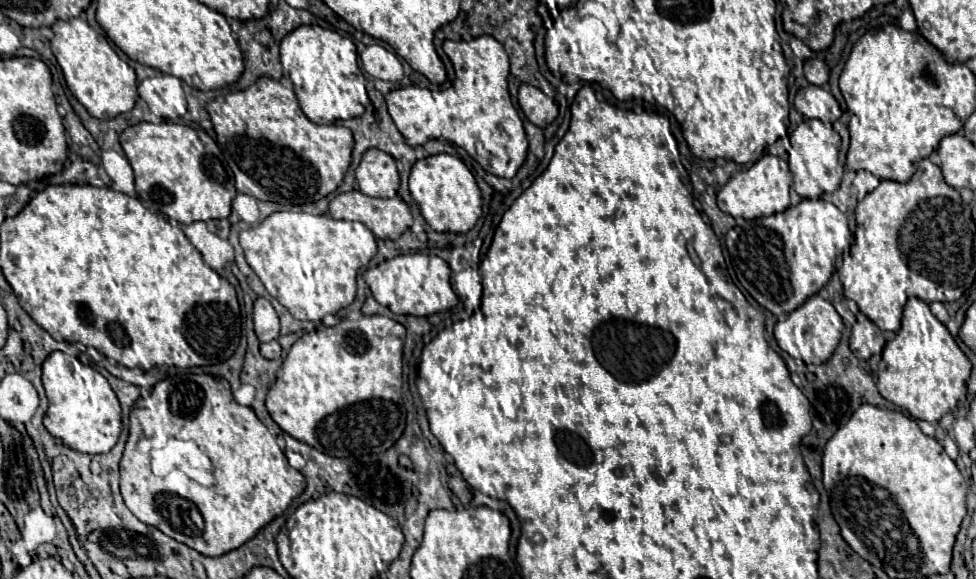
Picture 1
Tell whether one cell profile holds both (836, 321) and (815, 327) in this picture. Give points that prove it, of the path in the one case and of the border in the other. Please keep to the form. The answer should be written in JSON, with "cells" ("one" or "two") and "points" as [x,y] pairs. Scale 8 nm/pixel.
{"cells":"one","points":[[831,315]]}

